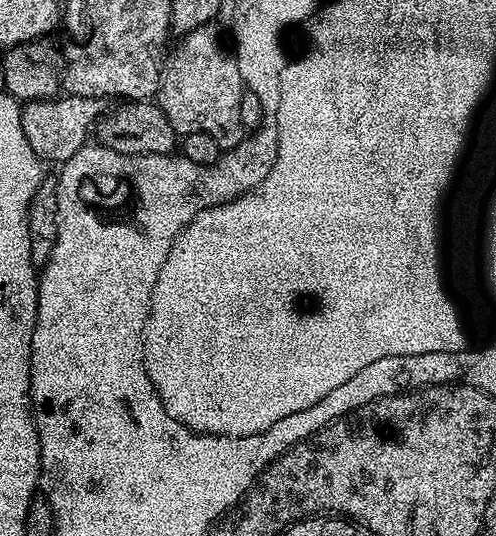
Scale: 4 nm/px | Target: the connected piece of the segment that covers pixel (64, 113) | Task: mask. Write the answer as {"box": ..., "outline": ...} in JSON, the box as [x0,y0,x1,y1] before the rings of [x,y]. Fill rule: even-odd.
{"box":[22,93,104,164],"outline":[[[69,93],[52,99],[35,99],[27,102],[22,107],[24,137],[28,137],[28,145],[32,145],[38,158],[47,164],[67,163],[80,148],[87,146],[89,139],[86,138],[91,138],[92,132],[104,115],[102,107],[103,100],[85,99],[83,95]]]}

